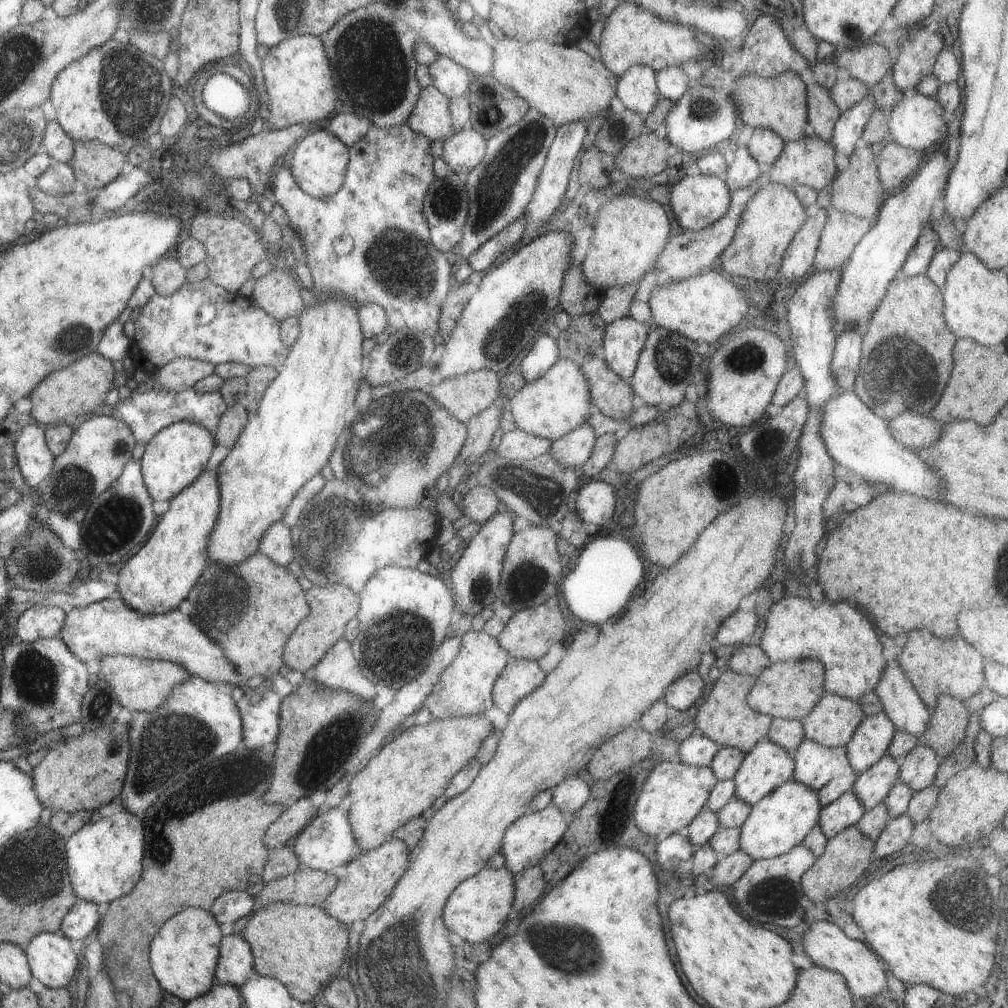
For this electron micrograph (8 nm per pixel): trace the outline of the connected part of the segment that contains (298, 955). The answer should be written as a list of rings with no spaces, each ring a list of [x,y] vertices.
[[[278,901],[261,906],[252,913],[248,922],[240,933],[250,945],[254,971],[263,977],[278,979],[288,989],[291,998],[296,998],[302,1003],[310,1002],[326,984],[326,978],[330,978],[342,964],[344,952],[348,950],[348,932],[344,926],[330,918],[320,905],[297,905]]]

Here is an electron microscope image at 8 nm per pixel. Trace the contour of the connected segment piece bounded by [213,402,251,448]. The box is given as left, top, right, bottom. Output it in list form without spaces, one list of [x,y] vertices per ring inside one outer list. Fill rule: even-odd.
[[[243,402],[229,406],[226,412],[220,417],[218,426],[214,430],[213,437],[216,444],[232,448],[236,444],[240,434],[242,434],[250,417]]]

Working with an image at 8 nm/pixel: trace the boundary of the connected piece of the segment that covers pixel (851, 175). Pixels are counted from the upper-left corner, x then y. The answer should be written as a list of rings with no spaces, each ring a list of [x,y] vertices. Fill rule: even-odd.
[[[858,145],[851,154],[847,168],[837,172],[832,185],[832,206],[836,210],[844,210],[845,213],[858,215],[860,218],[872,218],[883,205],[884,190],[880,182],[877,164],[878,157],[868,145]]]

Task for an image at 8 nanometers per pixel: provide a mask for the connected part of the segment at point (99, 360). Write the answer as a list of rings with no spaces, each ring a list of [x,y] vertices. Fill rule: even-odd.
[[[97,352],[88,354],[74,364],[66,366],[64,370],[58,370],[50,376],[46,376],[38,388],[30,394],[33,407],[30,416],[34,418],[36,424],[41,426],[58,425],[70,423],[72,419],[84,414],[90,414],[100,410],[103,406],[106,394],[114,387],[114,365],[111,360],[99,355]]]

